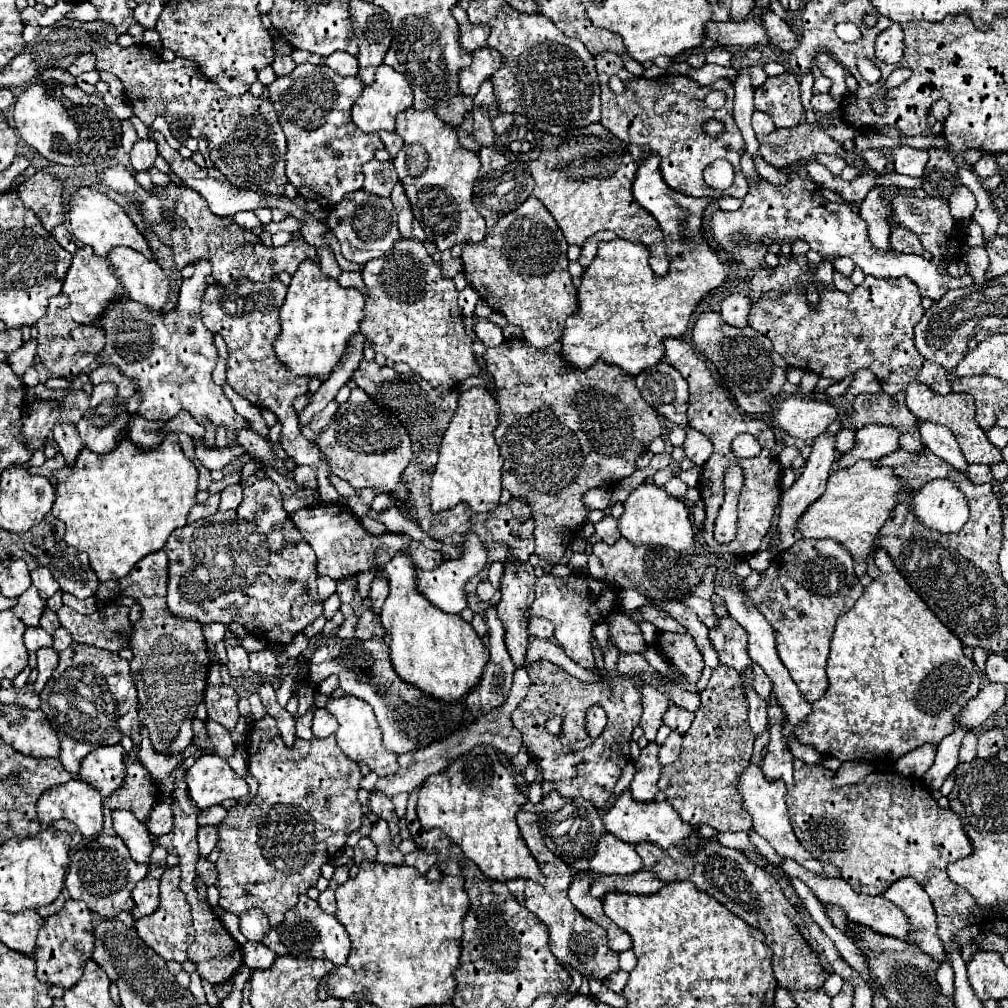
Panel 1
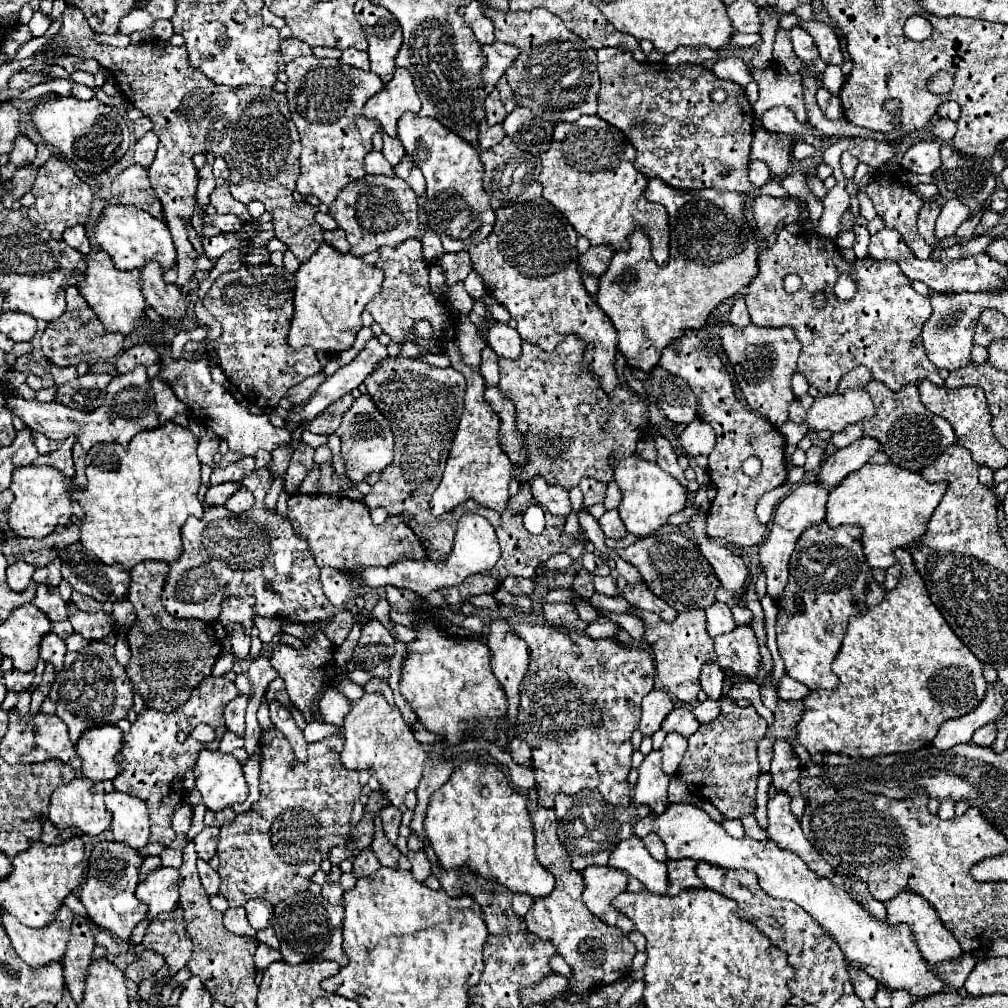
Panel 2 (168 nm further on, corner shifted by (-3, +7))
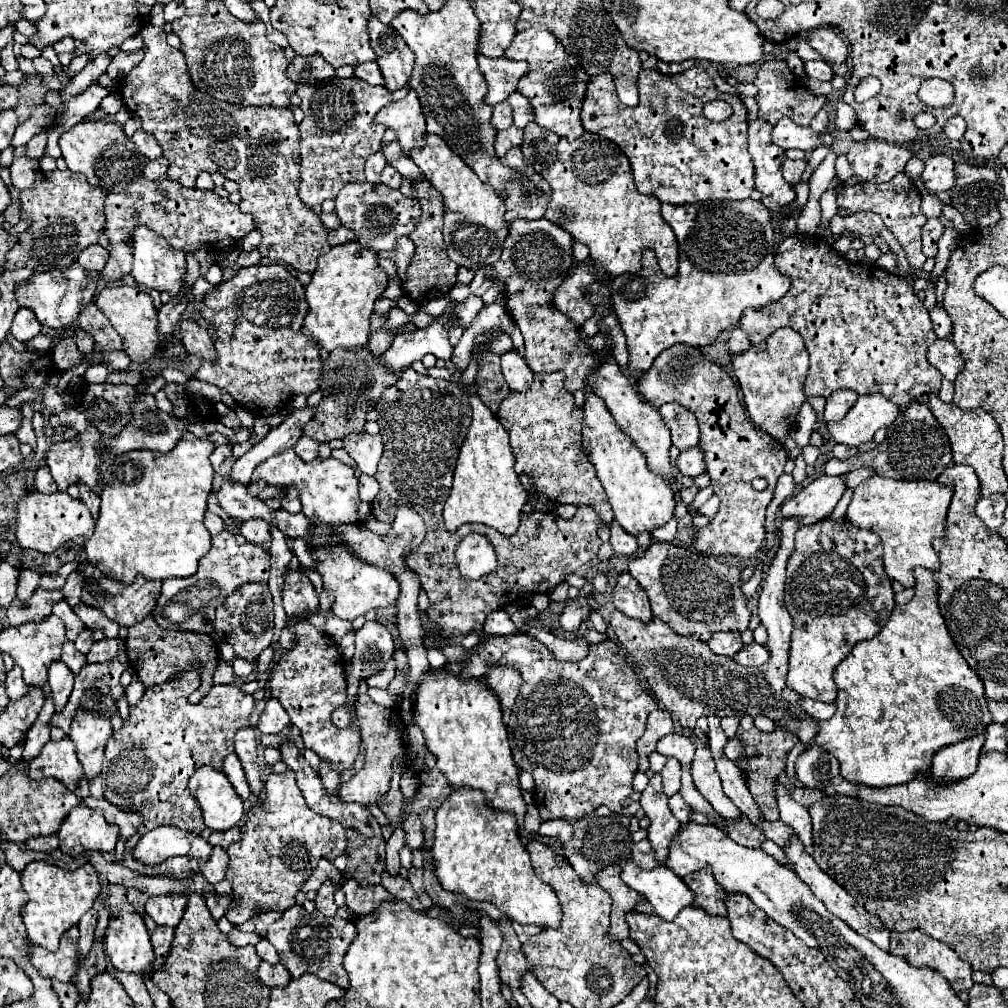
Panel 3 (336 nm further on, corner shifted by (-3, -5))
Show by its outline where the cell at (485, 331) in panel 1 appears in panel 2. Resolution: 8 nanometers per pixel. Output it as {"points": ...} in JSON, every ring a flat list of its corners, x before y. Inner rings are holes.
{"points":[[496,324,494,328,490,328,488,344,500,358,518,360,518,356,522,354,522,338,514,328,506,324]]}

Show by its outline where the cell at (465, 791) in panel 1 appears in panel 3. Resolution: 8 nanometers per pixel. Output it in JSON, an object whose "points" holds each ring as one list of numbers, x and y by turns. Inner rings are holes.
{"points":[[452,790,436,810,432,856,436,860,436,876,444,890,462,892,476,902,492,902,510,920,520,924,558,928,562,916,558,898,554,890,534,874,530,856,518,834,516,816,490,808,482,790]]}

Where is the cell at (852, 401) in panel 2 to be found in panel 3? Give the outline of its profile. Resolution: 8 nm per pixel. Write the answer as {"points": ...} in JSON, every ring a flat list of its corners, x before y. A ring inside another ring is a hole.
{"points":[[882,394,858,396,856,404,838,422,828,422,830,436,844,446,860,446,870,442,874,432,896,420,898,408]]}

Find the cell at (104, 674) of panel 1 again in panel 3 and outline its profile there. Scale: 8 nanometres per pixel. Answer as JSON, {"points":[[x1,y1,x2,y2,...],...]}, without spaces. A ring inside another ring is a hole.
{"points":[[120,650,120,656,102,664,84,664,82,670,74,676,74,690,66,702,66,706,60,712,54,712,52,716,52,726,60,726,66,734,70,734,70,724,74,720,74,716,78,714,78,710,86,710,92,714,102,714,102,716,112,716,118,712,116,702,120,698,124,698,124,688,120,684,120,676,122,672,128,668,128,660,126,660,126,650]]}

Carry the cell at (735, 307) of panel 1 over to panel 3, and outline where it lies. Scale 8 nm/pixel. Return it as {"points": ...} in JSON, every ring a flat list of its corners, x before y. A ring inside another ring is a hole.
{"points":[[736,326,730,334,730,340,728,340,728,348,730,348,730,354,738,354,738,352,744,352,746,348,750,348,750,340,748,340,748,334]]}

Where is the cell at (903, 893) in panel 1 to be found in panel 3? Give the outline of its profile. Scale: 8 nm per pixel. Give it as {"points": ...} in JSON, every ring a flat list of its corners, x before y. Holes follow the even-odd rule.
{"points":[[912,928,908,932,894,930,890,936,890,952,912,960,914,966,930,966,938,970,956,992,970,990,974,984,970,978,970,964,966,960,960,960,952,948,934,940,918,928]]}

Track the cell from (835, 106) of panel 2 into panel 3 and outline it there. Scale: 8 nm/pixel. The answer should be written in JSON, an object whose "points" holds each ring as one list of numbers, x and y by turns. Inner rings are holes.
{"points":[[782,118,772,130,772,142,784,150,800,148,804,152,812,152,820,144,820,134,810,126,804,128,794,124,790,118]]}

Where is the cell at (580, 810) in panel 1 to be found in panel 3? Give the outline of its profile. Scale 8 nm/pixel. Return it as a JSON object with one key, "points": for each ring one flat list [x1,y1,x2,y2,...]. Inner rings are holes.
{"points":[[606,806,596,808,592,814,568,822,568,820,546,820,542,822,538,830,540,836,554,836,564,850,566,860,574,868,574,872,584,880,584,882,594,882,596,872,604,870,610,864,622,864,630,860,632,854,632,832,630,832,630,820,624,814,616,814,608,810]]}

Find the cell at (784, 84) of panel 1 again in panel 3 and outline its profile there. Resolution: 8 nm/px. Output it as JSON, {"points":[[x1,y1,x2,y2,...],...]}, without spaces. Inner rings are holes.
{"points":[[768,60,760,66,756,78,754,78,754,84,758,86,758,94,754,96,756,98,756,104,758,104,758,118,770,122,770,124,776,124,780,118,788,116,790,120,794,120,796,124,800,126,810,126,812,118,818,114,818,110,824,108,826,104,826,96,818,96,818,94,812,94,804,82,800,78,796,78,784,60]]}

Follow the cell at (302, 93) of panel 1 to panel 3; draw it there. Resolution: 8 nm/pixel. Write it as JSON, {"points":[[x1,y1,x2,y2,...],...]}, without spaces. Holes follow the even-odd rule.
{"points":[[328,78,316,84,298,84,296,94,302,100,304,120,298,124,302,134,300,146,300,188,298,196,306,206,334,200,348,182,364,182,364,162,380,150,384,128,376,124,374,116,380,108,404,98,408,86,394,94,386,86,372,86,360,78]]}

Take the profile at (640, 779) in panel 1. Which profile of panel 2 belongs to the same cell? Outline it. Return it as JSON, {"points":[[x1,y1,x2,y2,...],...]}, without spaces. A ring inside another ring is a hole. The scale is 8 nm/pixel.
{"points":[[650,752,642,766,638,768,640,778,638,784,634,786,634,802,636,804,646,804,650,806,652,814,660,816,666,806,668,806,668,782,670,778,662,772,662,762,660,762,660,752]]}

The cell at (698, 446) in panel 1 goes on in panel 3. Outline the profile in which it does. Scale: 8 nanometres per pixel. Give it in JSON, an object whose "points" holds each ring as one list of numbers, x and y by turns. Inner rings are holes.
{"points":[[694,446,690,450,680,452,680,456,676,458,676,466,680,470,680,474,684,476,698,476,706,470,706,462,704,462,704,452,700,446]]}

